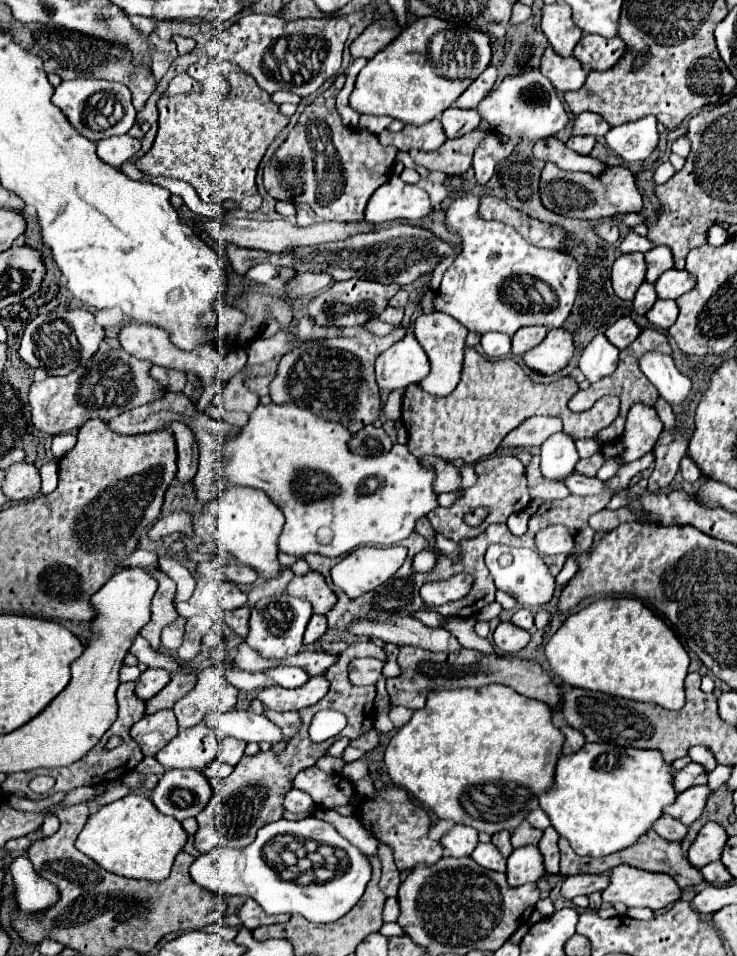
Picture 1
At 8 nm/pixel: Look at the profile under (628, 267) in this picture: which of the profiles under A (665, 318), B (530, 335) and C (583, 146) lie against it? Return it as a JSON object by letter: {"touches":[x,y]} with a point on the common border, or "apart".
{"A":"apart","B":"apart","C":"apart"}

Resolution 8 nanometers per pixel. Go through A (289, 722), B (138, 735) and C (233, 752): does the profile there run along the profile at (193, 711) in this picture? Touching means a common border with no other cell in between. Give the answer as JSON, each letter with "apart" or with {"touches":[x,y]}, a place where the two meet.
{"A":"apart","B":{"touches":[175,717]},"C":"apart"}

